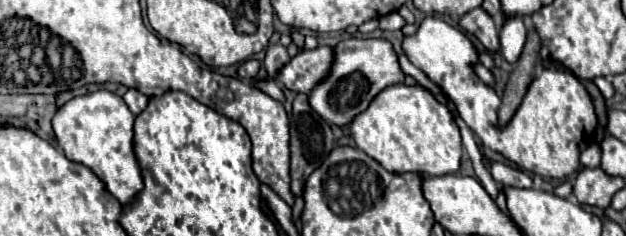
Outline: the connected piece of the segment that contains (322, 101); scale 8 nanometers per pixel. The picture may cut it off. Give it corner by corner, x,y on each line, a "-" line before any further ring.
350,37
334,47
334,59
328,75
308,93
310,107
326,119
330,125
346,127
352,119
368,109
372,99
386,87
402,83
404,73
400,71
392,45
384,39
356,39

